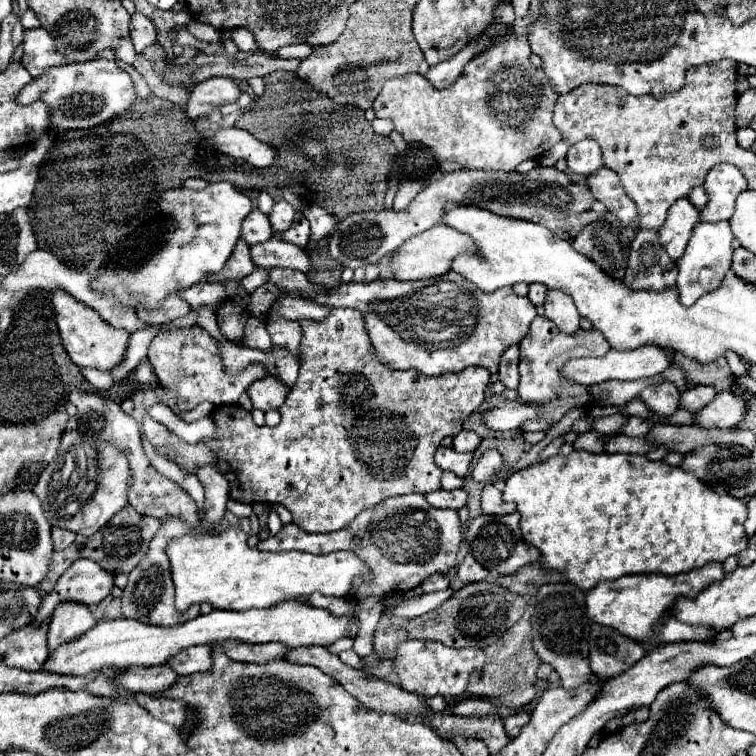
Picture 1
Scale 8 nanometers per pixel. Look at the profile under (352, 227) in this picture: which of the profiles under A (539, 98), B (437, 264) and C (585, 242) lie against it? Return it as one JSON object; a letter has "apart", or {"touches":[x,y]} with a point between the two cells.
{"A":{"touches":[478,169]},"B":{"touches":[413,236]},"C":{"touches":[586,225]}}

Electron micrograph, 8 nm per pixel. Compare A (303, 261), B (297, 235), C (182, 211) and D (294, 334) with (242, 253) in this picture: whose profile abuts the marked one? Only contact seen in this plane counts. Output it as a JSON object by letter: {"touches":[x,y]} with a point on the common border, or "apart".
{"A":{"touches":[251,256]},"B":"apart","C":{"touches":[225,262]},"D":"apart"}

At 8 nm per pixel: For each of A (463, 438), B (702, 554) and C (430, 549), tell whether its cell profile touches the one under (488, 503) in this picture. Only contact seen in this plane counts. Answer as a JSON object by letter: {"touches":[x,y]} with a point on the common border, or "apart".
{"A":"apart","B":{"touches":[507,500]},"C":"apart"}

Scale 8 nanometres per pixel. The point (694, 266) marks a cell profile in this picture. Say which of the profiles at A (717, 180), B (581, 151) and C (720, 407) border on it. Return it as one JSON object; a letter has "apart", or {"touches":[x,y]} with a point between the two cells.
{"A":{"touches":[714,221]},"B":"apart","C":"apart"}

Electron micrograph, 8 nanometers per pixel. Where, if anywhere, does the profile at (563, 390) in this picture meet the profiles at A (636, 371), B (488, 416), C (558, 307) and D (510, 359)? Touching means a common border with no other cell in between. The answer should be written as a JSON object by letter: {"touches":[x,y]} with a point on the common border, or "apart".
{"A":{"touches":[580,357]},"B":{"touches":[530,404]},"C":{"touches":[558,327]},"D":{"touches":[518,366]}}

